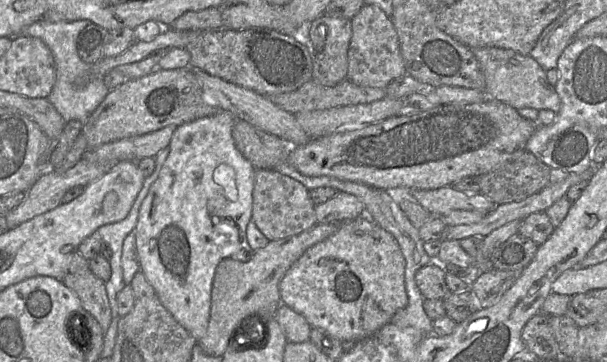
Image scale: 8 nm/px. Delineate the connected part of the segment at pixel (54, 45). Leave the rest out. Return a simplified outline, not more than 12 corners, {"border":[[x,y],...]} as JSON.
{"border":[[40,19],[19,35],[52,52],[47,99],[65,122],[85,122],[110,92],[81,60],[88,20]]}

